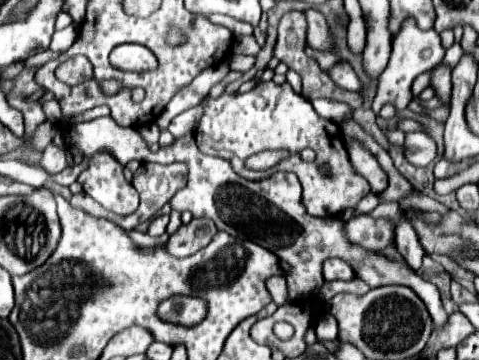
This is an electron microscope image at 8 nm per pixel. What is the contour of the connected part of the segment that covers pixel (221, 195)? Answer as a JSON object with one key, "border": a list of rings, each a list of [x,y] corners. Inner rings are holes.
{"border":[[[186,133],[174,143],[160,147],[154,157],[158,163],[186,163],[188,165],[188,183],[182,187],[170,201],[172,209],[176,211],[190,211],[194,217],[208,217],[216,223],[220,231],[230,233],[238,239],[252,239],[254,243],[270,249],[280,261],[288,263],[290,269],[286,271],[286,285],[288,285],[288,299],[306,299],[318,293],[324,283],[322,277],[322,263],[328,257],[342,257],[350,261],[352,269],[360,279],[364,279],[372,289],[384,285],[404,285],[410,287],[428,307],[434,327],[444,327],[448,321],[448,313],[444,311],[440,291],[430,281],[418,277],[410,267],[398,261],[382,261],[372,251],[358,249],[358,245],[346,245],[346,237],[342,237],[342,219],[336,217],[312,217],[306,213],[300,201],[300,181],[294,173],[274,173],[262,181],[248,181],[240,177],[232,165],[224,159],[204,155],[192,133]]]}

